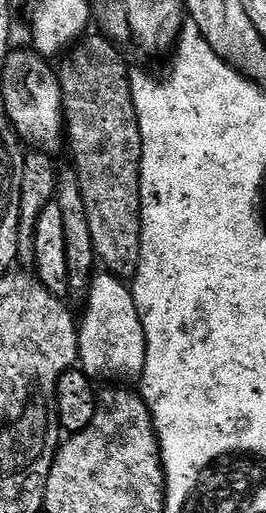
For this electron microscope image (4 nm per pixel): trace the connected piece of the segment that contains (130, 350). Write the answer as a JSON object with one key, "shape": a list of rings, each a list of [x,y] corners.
{"shape":[[[102,273],[89,284],[84,300],[86,316],[76,331],[76,359],[82,362],[81,374],[91,380],[134,379],[141,376],[146,360],[146,338],[142,333],[142,322],[134,307],[132,291],[121,283],[121,278]]]}

